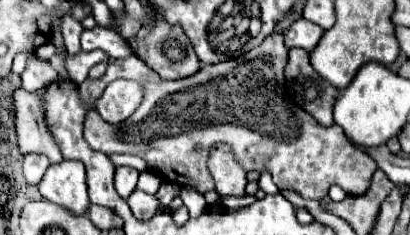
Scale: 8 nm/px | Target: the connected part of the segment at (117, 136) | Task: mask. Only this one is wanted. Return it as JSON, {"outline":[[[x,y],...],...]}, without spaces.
{"outline":[[[282,33],[270,35],[266,43],[248,51],[240,59],[230,59],[218,65],[204,65],[196,75],[178,79],[178,81],[160,79],[136,55],[128,59],[116,59],[108,65],[108,71],[104,73],[102,79],[98,79],[98,83],[90,83],[90,79],[86,79],[82,85],[78,85],[80,101],[86,105],[92,105],[96,99],[102,97],[102,91],[106,89],[108,83],[116,79],[134,79],[144,89],[142,103],[132,113],[132,117],[120,125],[110,125],[102,121],[98,111],[90,107],[84,119],[84,139],[88,139],[88,145],[92,149],[102,151],[106,155],[110,153],[138,155],[146,161],[150,171],[156,169],[168,181],[176,181],[180,187],[194,187],[200,193],[214,191],[214,179],[210,177],[210,171],[208,171],[208,155],[216,143],[226,143],[232,147],[234,159],[246,171],[268,169],[280,191],[296,191],[304,199],[320,201],[324,195],[328,195],[330,185],[340,185],[348,195],[364,195],[366,189],[370,187],[370,179],[378,169],[378,165],[368,153],[356,149],[356,145],[344,135],[342,127],[338,125],[322,127],[314,123],[314,119],[306,115],[298,105],[286,103],[284,89],[282,89],[286,59],[288,59],[288,49],[284,47]]]}

